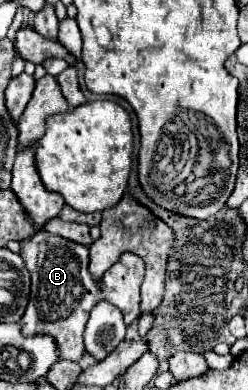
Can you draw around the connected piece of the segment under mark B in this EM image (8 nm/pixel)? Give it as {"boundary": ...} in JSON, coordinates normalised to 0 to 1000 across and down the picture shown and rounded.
{"boundary":[[[157,590],[117,621],[85,621],[85,662],[125,703],[125,764],[101,810],[77,826],[85,846],[101,846],[101,856],[198,856],[230,867],[230,887],[246,887],[246,923],[310,928],[343,908],[327,856],[343,846],[343,826],[359,821],[367,790],[399,769],[472,779],[512,831],[560,815],[560,738],[577,723],[585,677],[544,651],[496,651],[480,672],[456,677],[399,723],[383,723],[351,692],[351,631],[310,631]]]}

